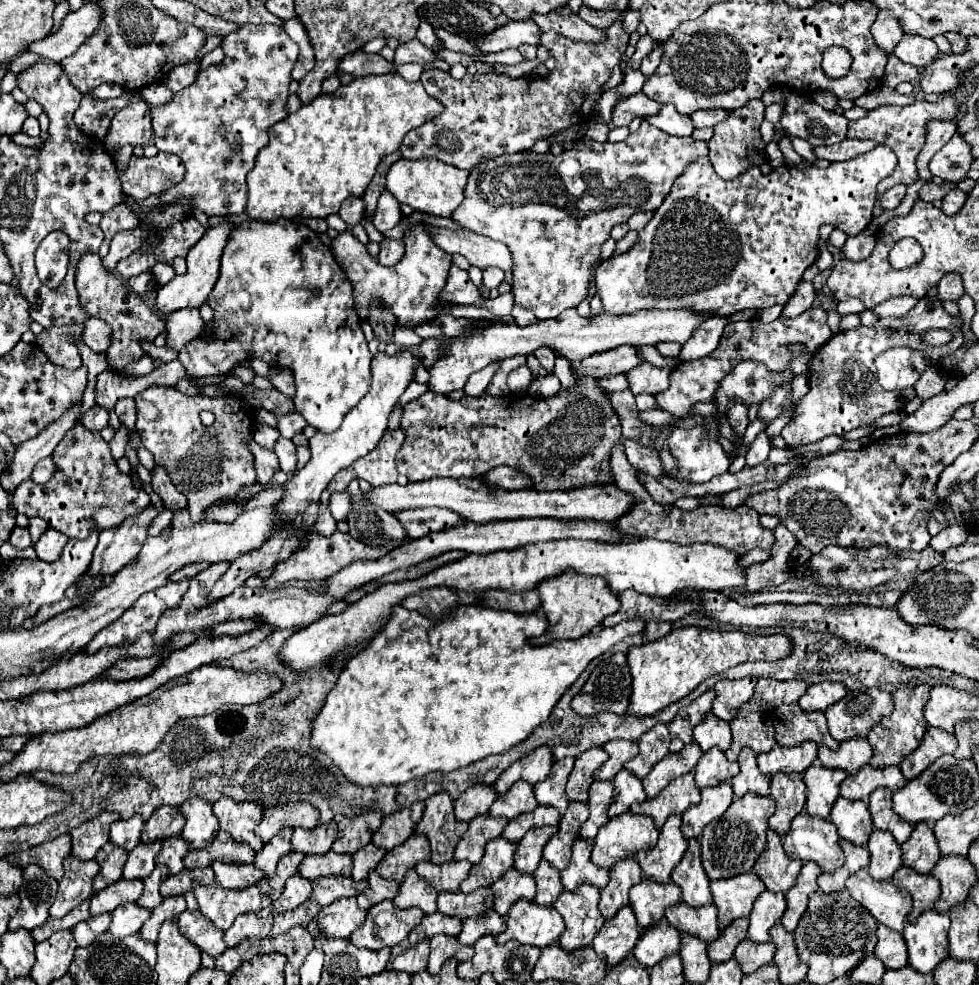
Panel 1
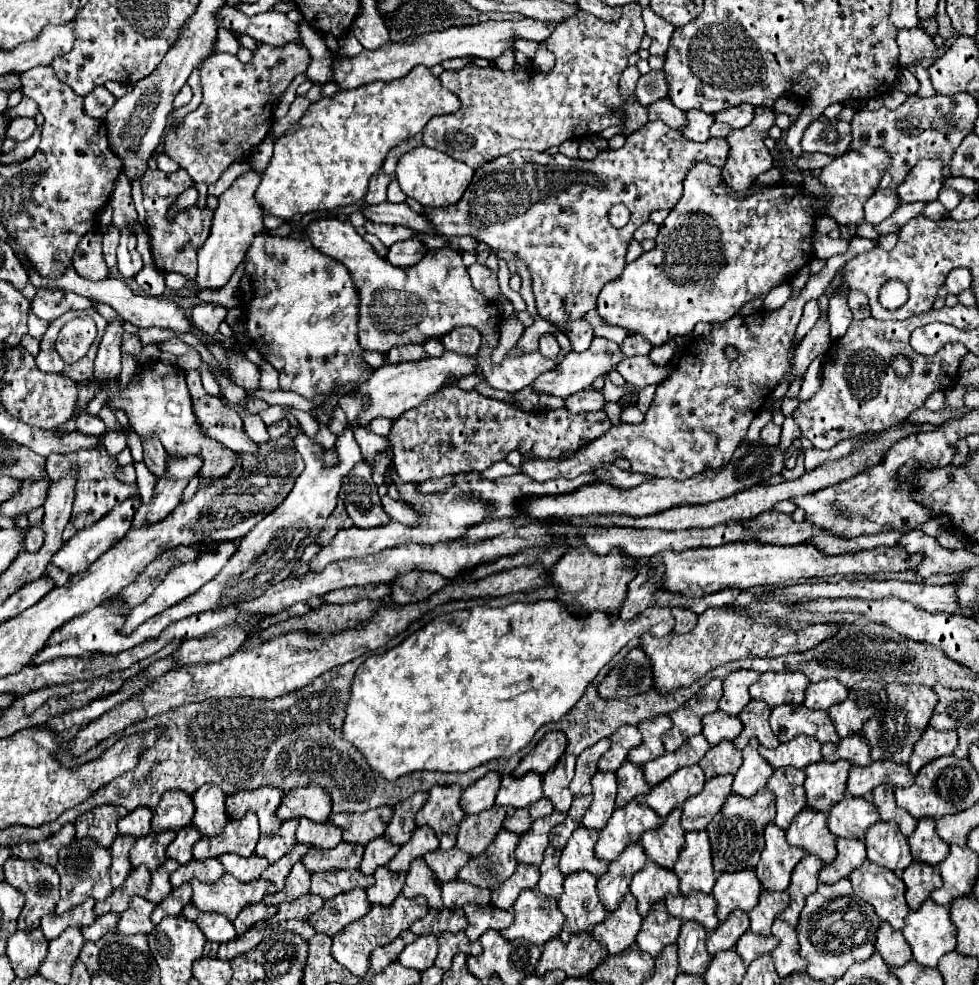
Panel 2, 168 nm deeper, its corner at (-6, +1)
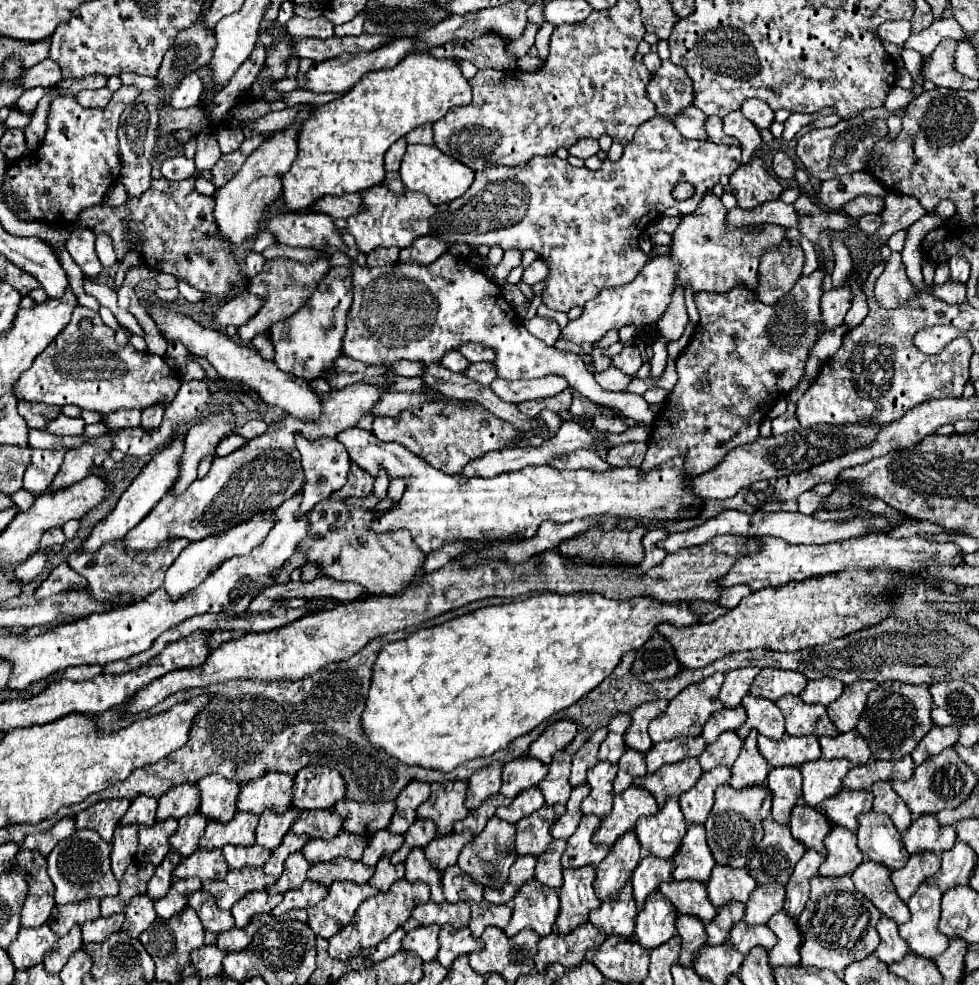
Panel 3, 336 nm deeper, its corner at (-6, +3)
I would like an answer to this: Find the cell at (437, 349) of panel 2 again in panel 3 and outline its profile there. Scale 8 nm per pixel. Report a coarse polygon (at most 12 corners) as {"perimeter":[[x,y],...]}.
{"perimeter":[[447,352],[441,364],[453,372],[469,368],[467,358],[461,352]]}

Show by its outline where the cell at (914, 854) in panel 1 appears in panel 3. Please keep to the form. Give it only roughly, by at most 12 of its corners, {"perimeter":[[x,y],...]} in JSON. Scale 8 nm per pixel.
{"perimeter":[[935,814],[913,820],[901,840],[909,854],[941,854],[957,842],[955,826]]}

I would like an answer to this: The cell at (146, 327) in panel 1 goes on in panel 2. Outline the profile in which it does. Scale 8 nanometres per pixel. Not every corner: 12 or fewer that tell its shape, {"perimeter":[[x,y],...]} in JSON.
{"perimeter":[[101,232],[83,236],[73,268],[85,280],[109,278]]}

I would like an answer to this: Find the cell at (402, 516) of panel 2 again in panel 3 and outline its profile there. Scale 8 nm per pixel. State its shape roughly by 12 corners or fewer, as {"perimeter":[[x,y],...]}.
{"perimeter":[[379,468],[373,494],[379,498],[387,496],[389,476],[385,468]]}

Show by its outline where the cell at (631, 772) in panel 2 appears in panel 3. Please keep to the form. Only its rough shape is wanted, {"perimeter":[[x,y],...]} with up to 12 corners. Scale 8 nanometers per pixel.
{"perimeter":[[629,748],[619,760],[613,792],[647,774],[643,754]]}

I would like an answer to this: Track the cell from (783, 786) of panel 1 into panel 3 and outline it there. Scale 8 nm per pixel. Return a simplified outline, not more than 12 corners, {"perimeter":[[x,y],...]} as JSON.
{"perimeter":[[773,768],[771,816],[789,824],[801,798],[801,770]]}

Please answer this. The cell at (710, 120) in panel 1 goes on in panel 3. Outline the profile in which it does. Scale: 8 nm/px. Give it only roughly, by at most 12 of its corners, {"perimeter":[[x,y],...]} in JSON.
{"perimeter":[[759,98],[743,102],[741,112],[757,126],[769,128],[775,112]]}

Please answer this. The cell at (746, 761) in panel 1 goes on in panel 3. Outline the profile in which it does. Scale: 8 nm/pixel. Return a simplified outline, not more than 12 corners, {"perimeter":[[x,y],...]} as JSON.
{"perimeter":[[751,730],[731,766],[731,788],[761,786],[769,764]]}

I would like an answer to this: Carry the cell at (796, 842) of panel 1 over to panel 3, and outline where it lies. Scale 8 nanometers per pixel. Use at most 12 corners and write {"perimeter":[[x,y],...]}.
{"perimeter":[[795,806],[793,838],[827,854],[823,838],[831,826],[819,810]]}

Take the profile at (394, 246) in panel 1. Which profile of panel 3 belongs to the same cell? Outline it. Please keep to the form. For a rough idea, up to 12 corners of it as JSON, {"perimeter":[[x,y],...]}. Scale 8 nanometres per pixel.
{"perimeter":[[435,236],[415,238],[399,262],[431,264],[449,250]]}

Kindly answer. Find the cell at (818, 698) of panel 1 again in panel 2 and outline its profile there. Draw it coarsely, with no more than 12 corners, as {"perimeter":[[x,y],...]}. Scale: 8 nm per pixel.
{"perimeter":[[837,680],[809,684],[805,706],[829,710],[847,698]]}

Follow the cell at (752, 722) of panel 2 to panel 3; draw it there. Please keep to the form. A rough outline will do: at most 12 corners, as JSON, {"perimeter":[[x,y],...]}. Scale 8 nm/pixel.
{"perimeter":[[747,694],[741,706],[747,720],[737,728],[749,730],[779,740],[785,734],[781,710],[773,700]]}

